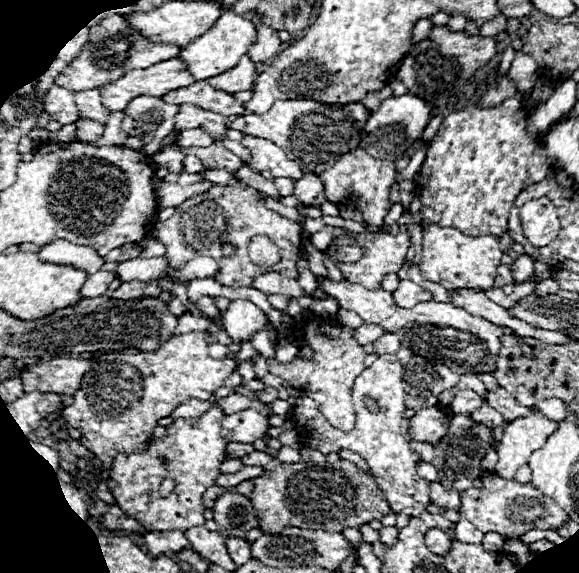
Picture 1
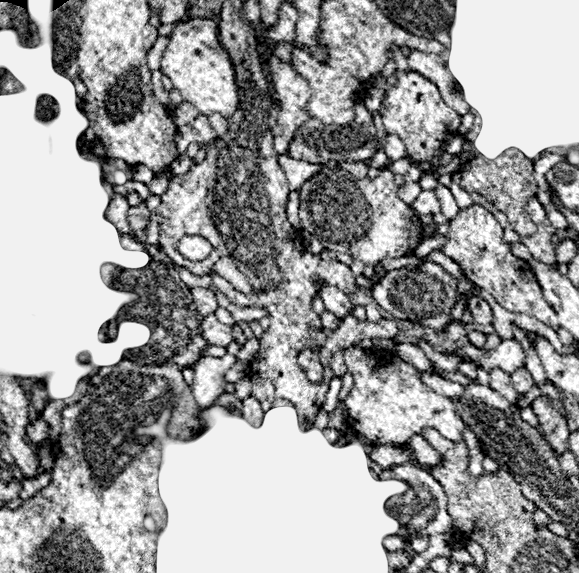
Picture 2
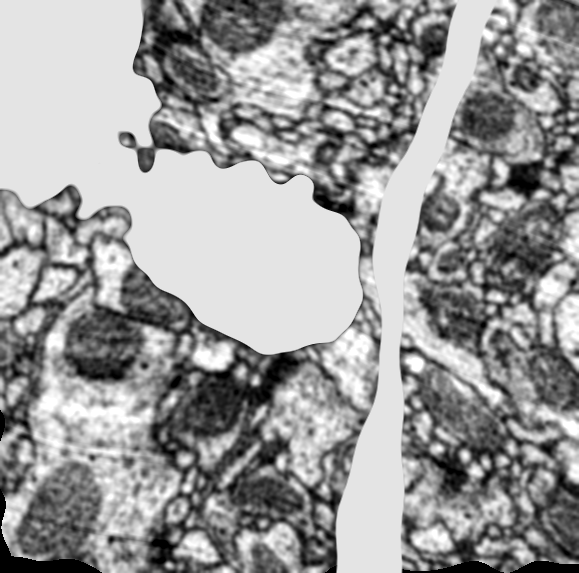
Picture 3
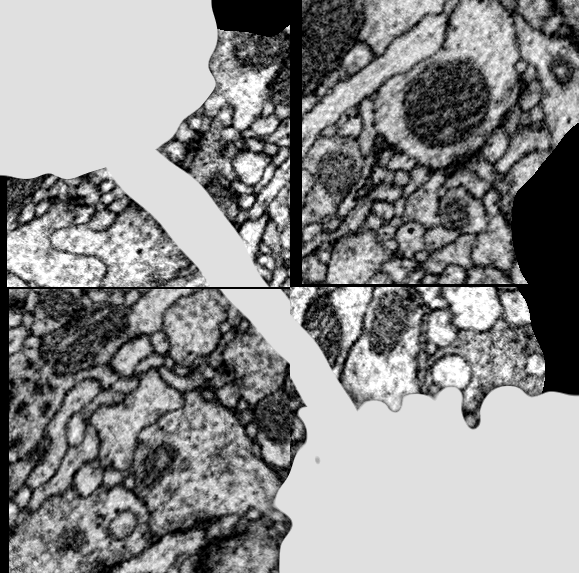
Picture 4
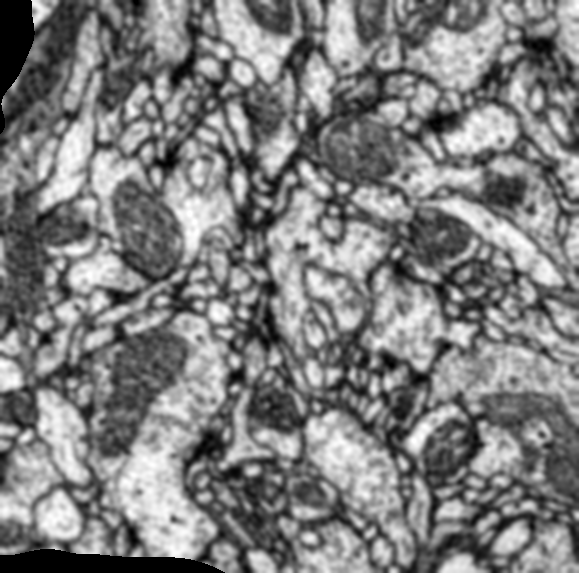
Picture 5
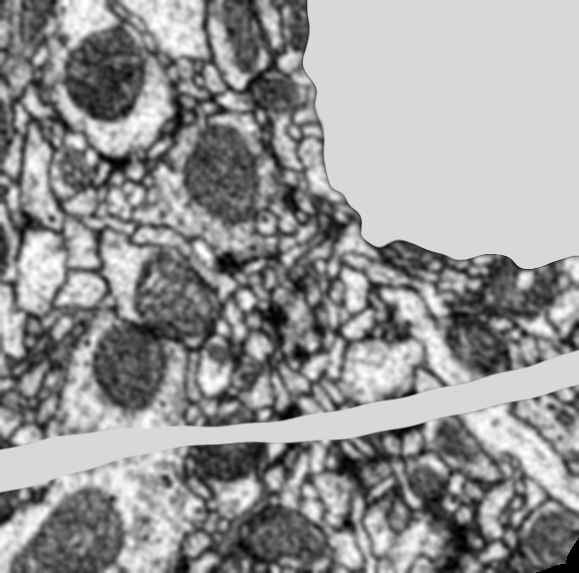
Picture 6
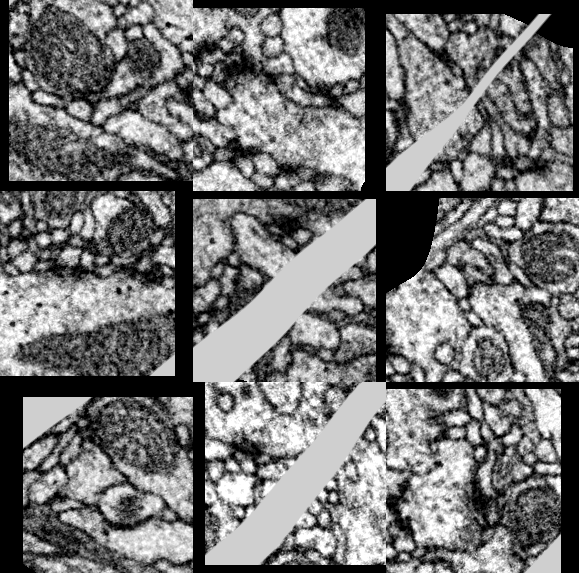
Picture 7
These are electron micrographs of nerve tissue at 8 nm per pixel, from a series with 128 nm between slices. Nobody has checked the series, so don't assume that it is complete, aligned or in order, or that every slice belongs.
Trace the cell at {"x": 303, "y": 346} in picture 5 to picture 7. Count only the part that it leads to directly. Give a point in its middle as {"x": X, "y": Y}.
{"x": 42, "y": 151}

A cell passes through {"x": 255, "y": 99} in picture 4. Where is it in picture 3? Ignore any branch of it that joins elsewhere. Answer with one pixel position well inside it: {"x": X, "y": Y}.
{"x": 256, "y": 27}

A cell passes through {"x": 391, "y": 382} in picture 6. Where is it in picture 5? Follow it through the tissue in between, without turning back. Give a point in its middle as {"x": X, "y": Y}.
{"x": 406, "y": 322}

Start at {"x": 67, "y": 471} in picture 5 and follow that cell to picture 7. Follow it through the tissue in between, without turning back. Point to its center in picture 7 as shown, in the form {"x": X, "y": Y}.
{"x": 257, "y": 249}

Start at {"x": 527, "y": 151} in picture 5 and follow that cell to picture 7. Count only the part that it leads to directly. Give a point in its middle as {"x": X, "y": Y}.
{"x": 498, "y": 150}

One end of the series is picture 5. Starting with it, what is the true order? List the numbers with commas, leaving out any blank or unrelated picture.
5, 7, 2, 6, 3, 1, 4

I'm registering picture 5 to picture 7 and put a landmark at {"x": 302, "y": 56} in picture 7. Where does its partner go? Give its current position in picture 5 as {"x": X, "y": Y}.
{"x": 227, "y": 24}

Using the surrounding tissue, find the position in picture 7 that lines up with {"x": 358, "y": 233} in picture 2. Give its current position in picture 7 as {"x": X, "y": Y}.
{"x": 53, "y": 26}

